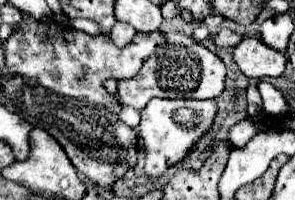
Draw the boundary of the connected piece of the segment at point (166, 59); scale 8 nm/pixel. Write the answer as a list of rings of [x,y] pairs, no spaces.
[[[174,34],[174,40],[170,40],[162,50],[154,52],[140,72],[130,78],[130,80],[120,80],[118,82],[118,94],[120,102],[136,108],[138,112],[144,110],[150,98],[192,98],[192,100],[208,100],[216,98],[224,90],[224,76],[226,76],[226,66],[224,62],[192,40],[186,34]]]

